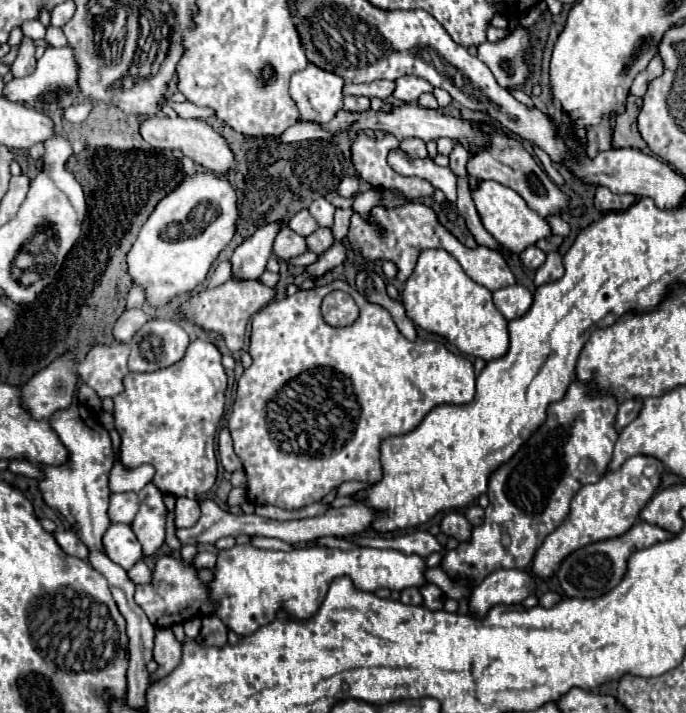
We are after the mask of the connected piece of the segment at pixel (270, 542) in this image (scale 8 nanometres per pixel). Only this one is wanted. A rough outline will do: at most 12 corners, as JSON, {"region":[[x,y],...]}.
{"region":[[253,537],[251,545],[259,549],[291,551],[289,543],[267,537]]}

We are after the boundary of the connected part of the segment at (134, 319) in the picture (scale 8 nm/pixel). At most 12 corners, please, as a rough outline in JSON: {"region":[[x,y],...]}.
{"region":[[141,309],[125,311],[113,327],[113,339],[129,343],[149,321]]}

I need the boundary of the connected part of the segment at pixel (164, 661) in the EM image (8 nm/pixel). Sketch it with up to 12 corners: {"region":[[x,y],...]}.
{"region":[[159,629],[151,683],[167,677],[181,661],[181,643],[171,629]]}

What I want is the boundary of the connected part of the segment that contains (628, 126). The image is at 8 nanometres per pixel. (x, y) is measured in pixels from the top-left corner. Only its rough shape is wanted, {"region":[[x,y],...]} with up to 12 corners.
{"region":[[629,95],[615,119],[613,147],[645,149],[637,129],[641,97]]}

